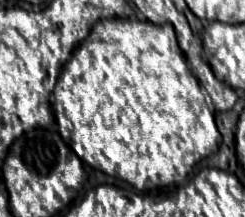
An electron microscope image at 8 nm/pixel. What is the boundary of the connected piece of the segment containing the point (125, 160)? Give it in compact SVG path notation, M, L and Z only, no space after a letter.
M136 17L125 18L105 18L105 20L99 20L93 30L89 32L89 36L81 42L81 46L73 52L71 60L65 64L61 76L55 85L53 90L54 103L53 111L59 127L59 134L63 140L75 150L75 154L87 162L89 166L93 166L95 170L101 168L101 172L105 174L111 174L111 176L117 176L125 182L129 182L131 186L135 186L137 190L147 190L149 188L149 182L155 184L155 186L169 186L169 184L181 184L187 174L193 170L193 166L203 160L205 156L209 154L215 154L217 148L219 148L219 140L221 140L221 134L215 126L215 118L213 118L213 112L209 110L207 102L205 102L205 94L201 92L201 86L197 82L197 78L191 74L189 66L187 66L187 60L181 52L181 48L177 46L177 38L175 38L175 30L171 28L171 24L161 24L161 26L155 26L151 22L141 22Z

